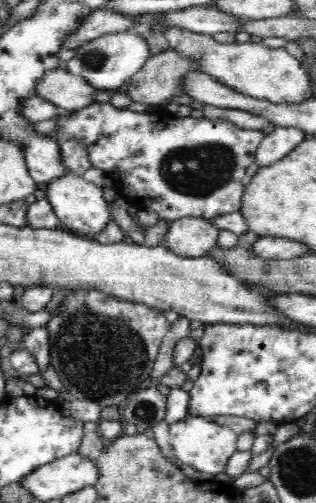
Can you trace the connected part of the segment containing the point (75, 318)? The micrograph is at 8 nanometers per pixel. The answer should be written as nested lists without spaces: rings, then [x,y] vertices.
[[[69,289],[64,296],[64,300],[58,305],[57,313],[47,322],[46,327],[48,329],[49,340],[49,357],[51,360],[52,367],[56,371],[59,381],[63,384],[63,391],[70,393],[72,399],[79,399],[82,401],[95,401],[100,404],[100,407],[110,407],[111,405],[117,406],[120,400],[127,400],[136,391],[143,390],[148,383],[148,376],[151,374],[152,367],[165,334],[169,332],[170,326],[177,320],[179,314],[176,314],[174,310],[156,309],[142,303],[135,303],[119,298],[113,297],[112,295],[103,293],[98,290],[74,290]]]

